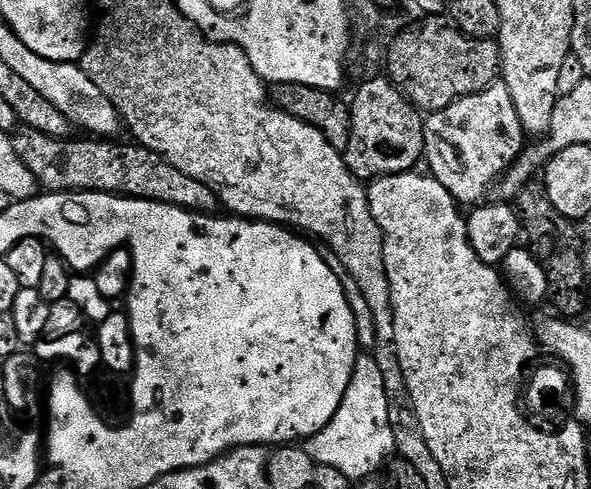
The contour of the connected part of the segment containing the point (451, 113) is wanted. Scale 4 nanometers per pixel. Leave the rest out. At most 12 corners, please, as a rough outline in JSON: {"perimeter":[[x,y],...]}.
{"perimeter":[[494,84],[425,118],[428,173],[459,204],[521,157],[527,135]]}

